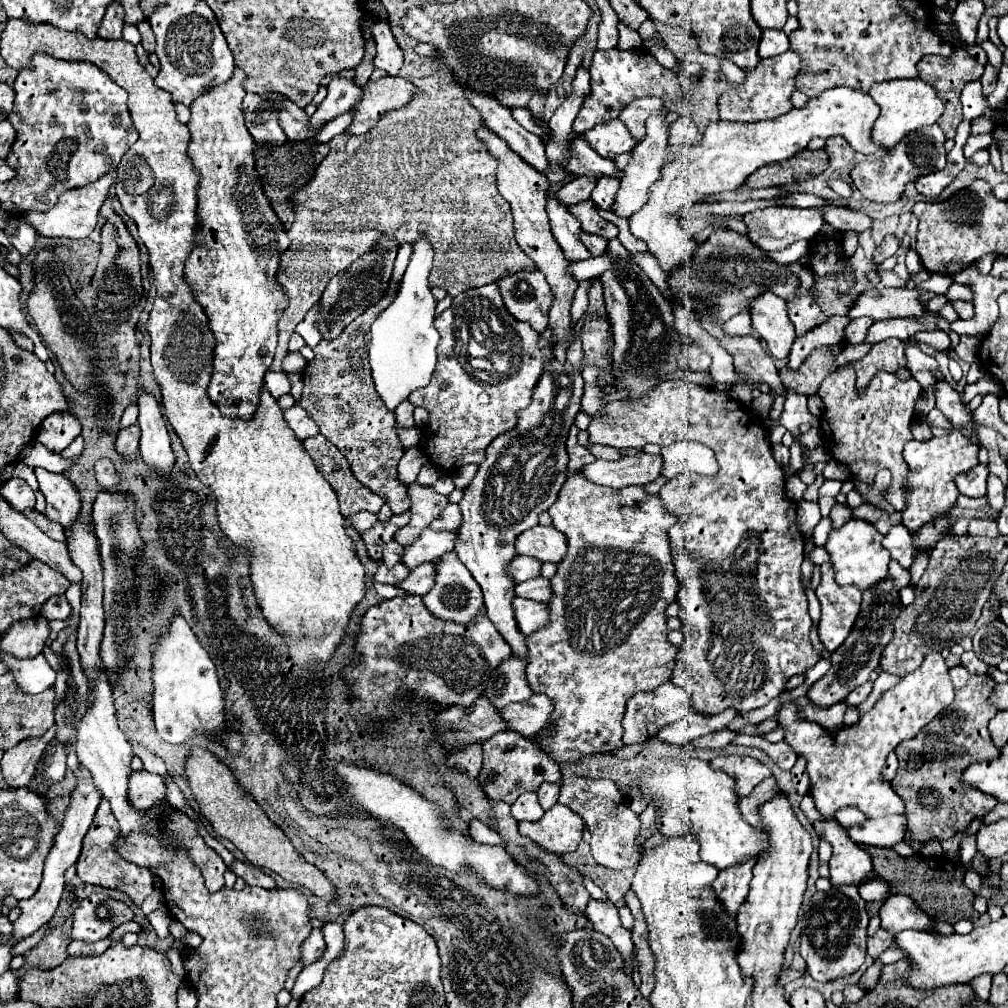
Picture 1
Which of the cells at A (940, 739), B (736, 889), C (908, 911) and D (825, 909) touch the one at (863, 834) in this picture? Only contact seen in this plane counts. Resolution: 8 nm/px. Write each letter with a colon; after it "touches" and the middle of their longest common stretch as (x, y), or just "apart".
A: touches (906, 822)
B: apart
C: apart
D: apart

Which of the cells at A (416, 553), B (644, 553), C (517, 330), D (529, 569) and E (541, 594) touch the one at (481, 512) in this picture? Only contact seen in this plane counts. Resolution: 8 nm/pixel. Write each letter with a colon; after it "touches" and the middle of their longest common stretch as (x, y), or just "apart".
A: touches (455, 540)
B: touches (559, 492)
C: touches (516, 414)
D: touches (507, 571)
E: touches (514, 590)

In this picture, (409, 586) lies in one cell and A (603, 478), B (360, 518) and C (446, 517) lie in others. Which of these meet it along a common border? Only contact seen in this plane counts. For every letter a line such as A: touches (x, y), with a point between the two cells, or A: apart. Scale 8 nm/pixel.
A: apart
B: apart
C: apart

